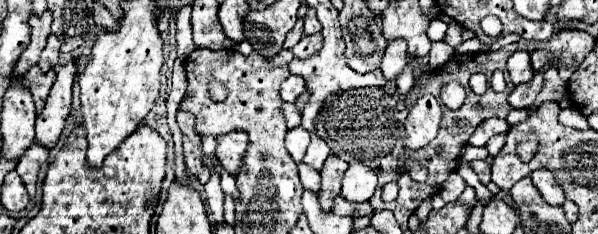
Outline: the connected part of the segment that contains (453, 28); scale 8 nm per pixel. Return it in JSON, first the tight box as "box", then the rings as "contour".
{"box":[444,20,464,48],"contour":[[[452,20],[452,22],[448,24],[448,32],[446,32],[444,42],[446,42],[446,44],[450,44],[452,48],[456,48],[456,46],[462,42],[462,30],[464,30],[464,28],[462,28],[458,22],[454,22],[454,20]]]}

